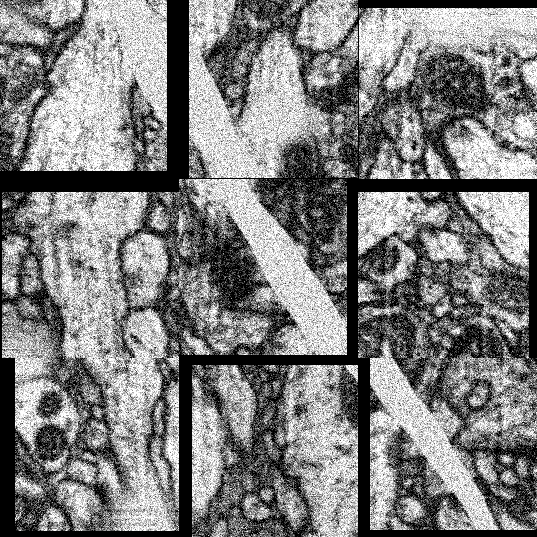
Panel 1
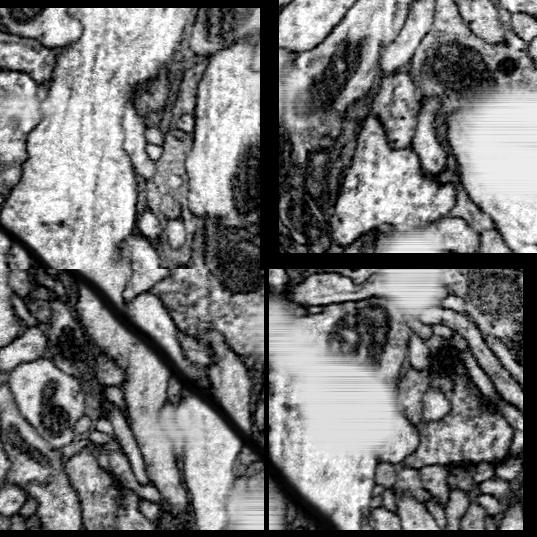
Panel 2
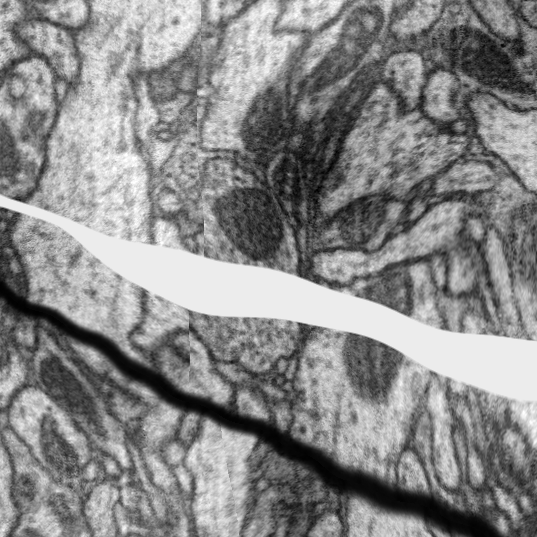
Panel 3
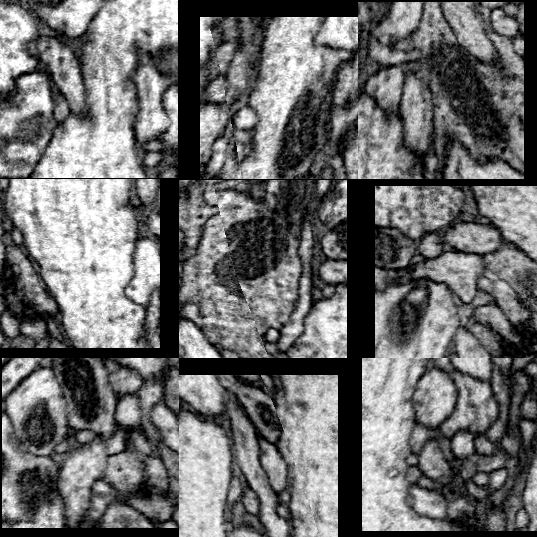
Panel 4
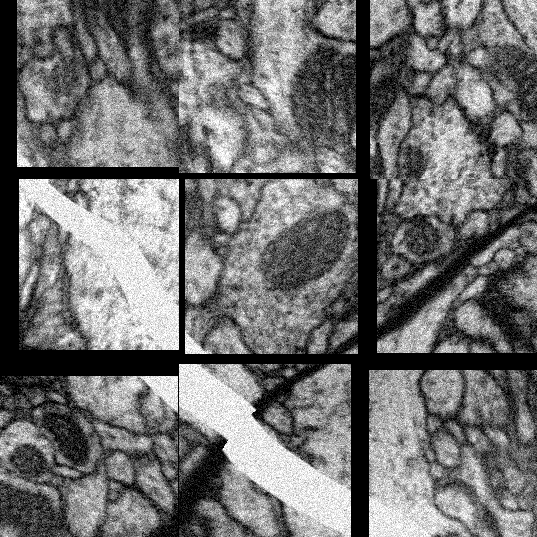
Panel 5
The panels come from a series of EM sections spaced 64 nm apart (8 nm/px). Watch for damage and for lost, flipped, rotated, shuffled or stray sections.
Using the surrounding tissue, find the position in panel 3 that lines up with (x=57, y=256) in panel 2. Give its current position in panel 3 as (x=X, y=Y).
(x=59, y=268)

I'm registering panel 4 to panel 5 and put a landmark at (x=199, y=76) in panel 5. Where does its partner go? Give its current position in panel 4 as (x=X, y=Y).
(x=209, y=136)

